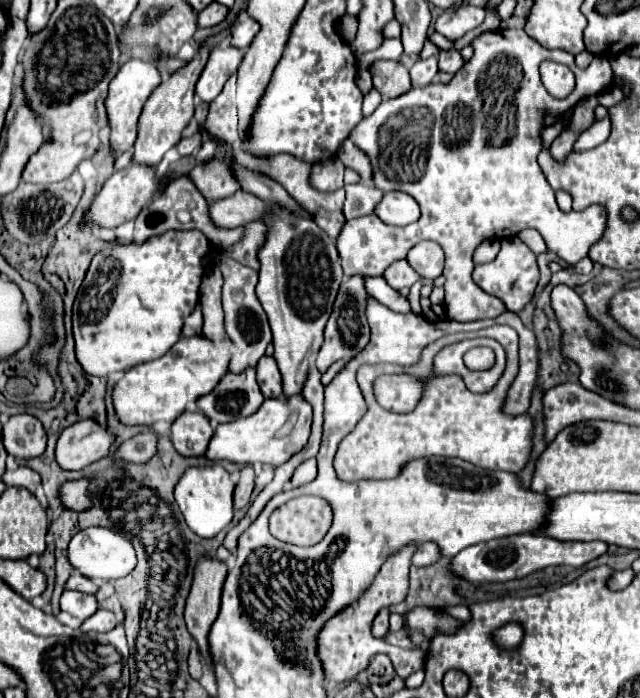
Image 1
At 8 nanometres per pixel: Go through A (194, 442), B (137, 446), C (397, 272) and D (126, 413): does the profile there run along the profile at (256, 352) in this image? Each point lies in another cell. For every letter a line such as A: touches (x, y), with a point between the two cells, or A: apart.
A: apart
B: apart
C: apart
D: touches (231, 351)

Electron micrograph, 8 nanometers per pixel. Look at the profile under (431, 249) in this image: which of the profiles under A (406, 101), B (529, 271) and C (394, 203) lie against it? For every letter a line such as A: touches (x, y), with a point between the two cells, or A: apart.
A: touches (436, 243)
B: apart
C: apart

